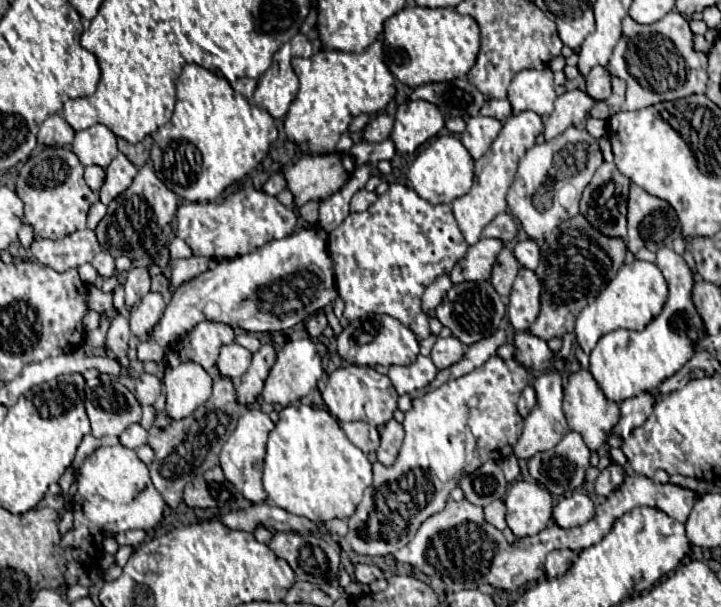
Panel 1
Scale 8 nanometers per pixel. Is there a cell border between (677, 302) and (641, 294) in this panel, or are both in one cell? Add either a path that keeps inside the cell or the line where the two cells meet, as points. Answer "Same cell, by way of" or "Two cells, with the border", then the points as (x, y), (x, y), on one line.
Two cells, with the border (590, 355), (597, 342), (605, 334), (620, 329), (643, 331), (653, 321), (653, 318), (656, 318), (662, 312), (668, 298), (668, 284), (656, 263)

